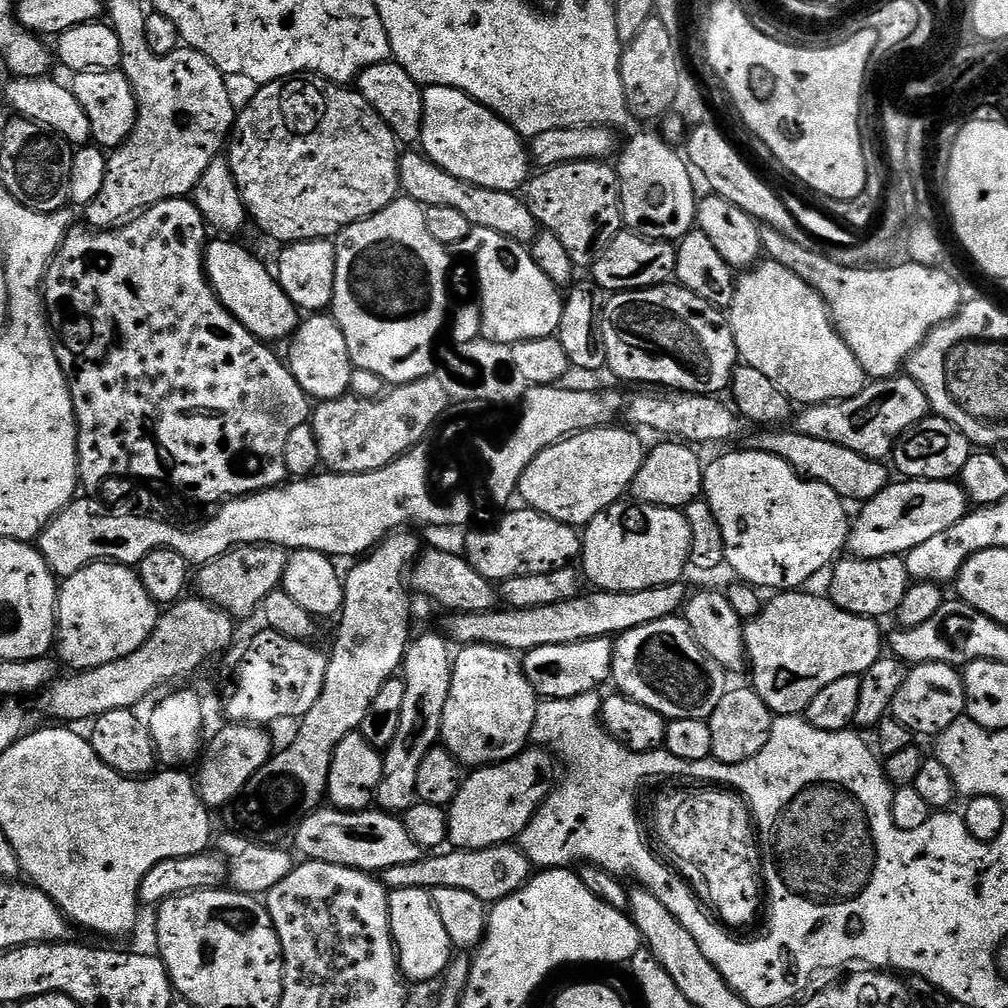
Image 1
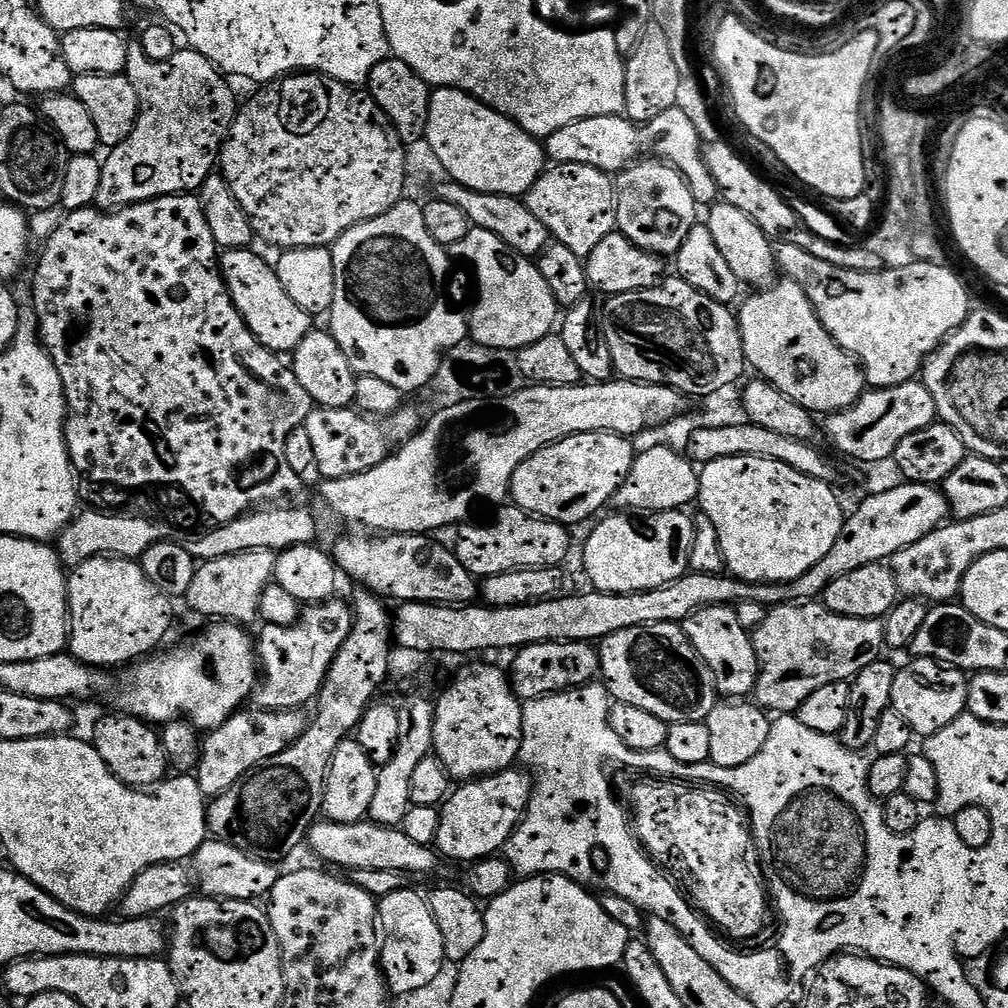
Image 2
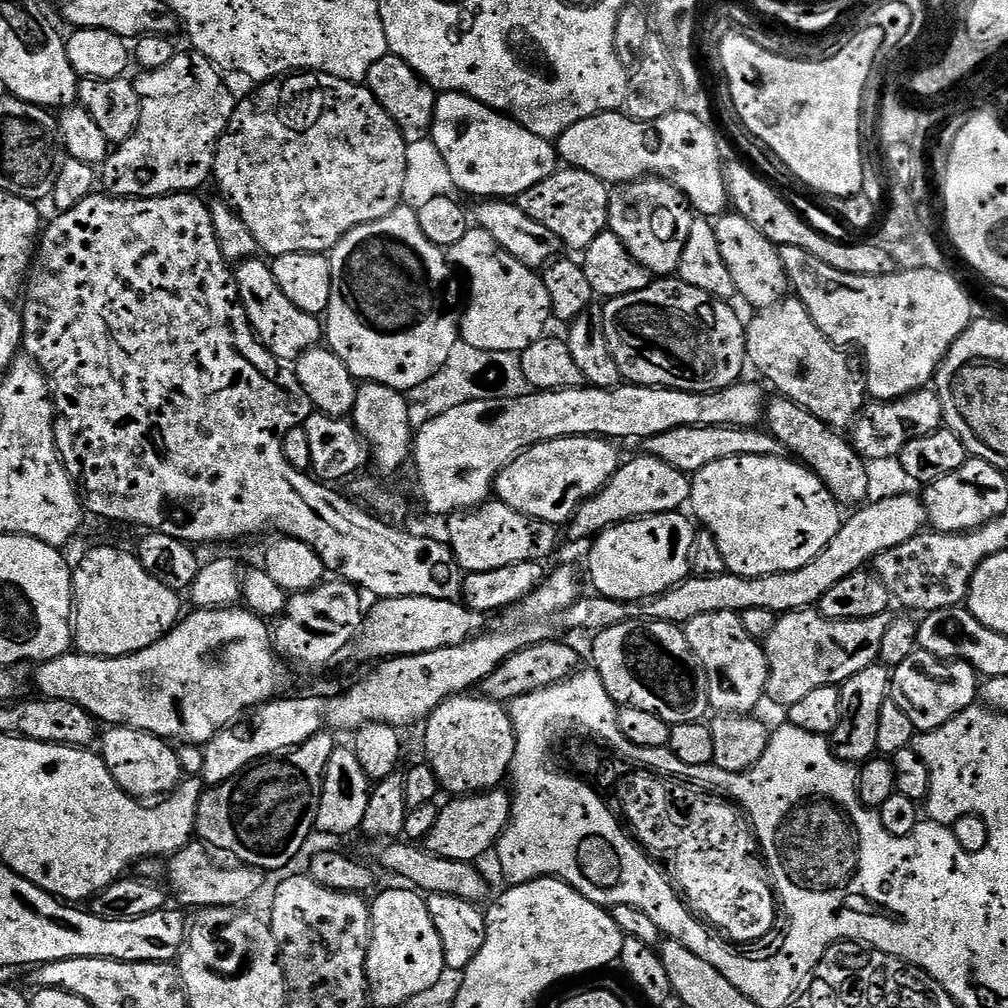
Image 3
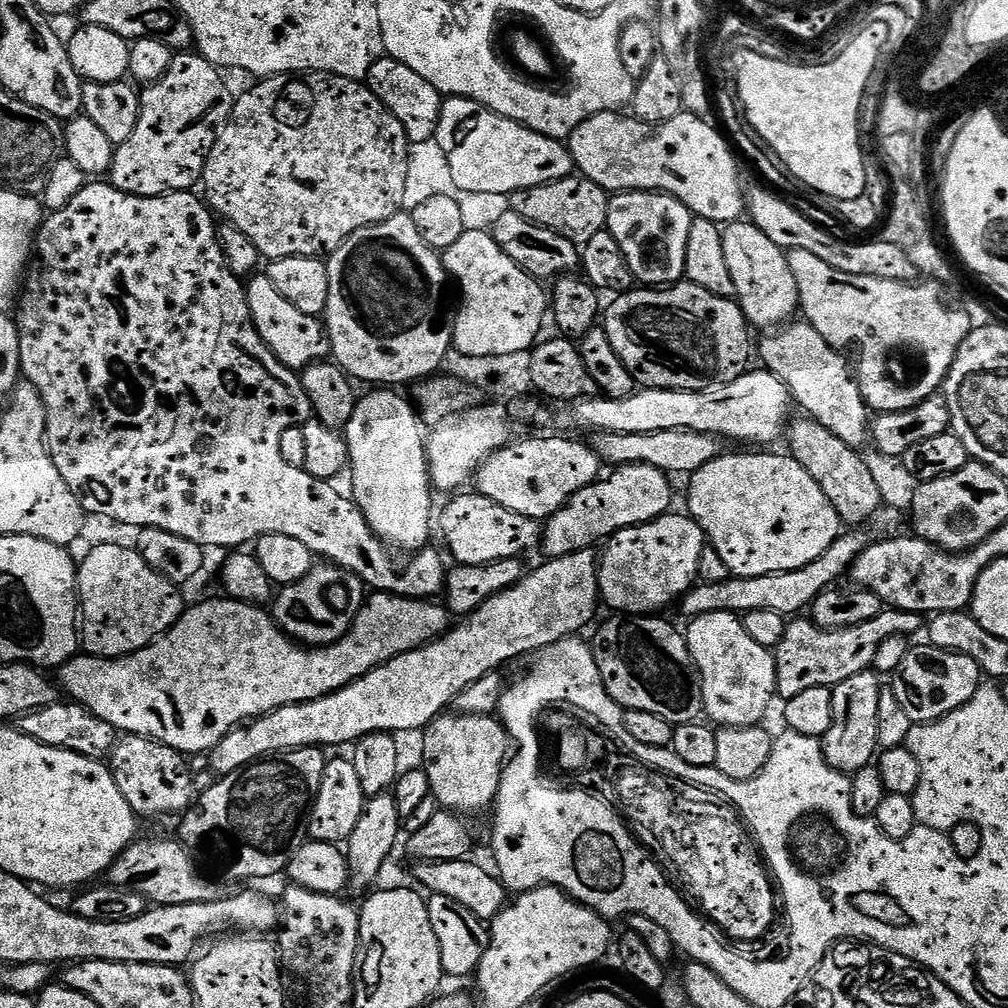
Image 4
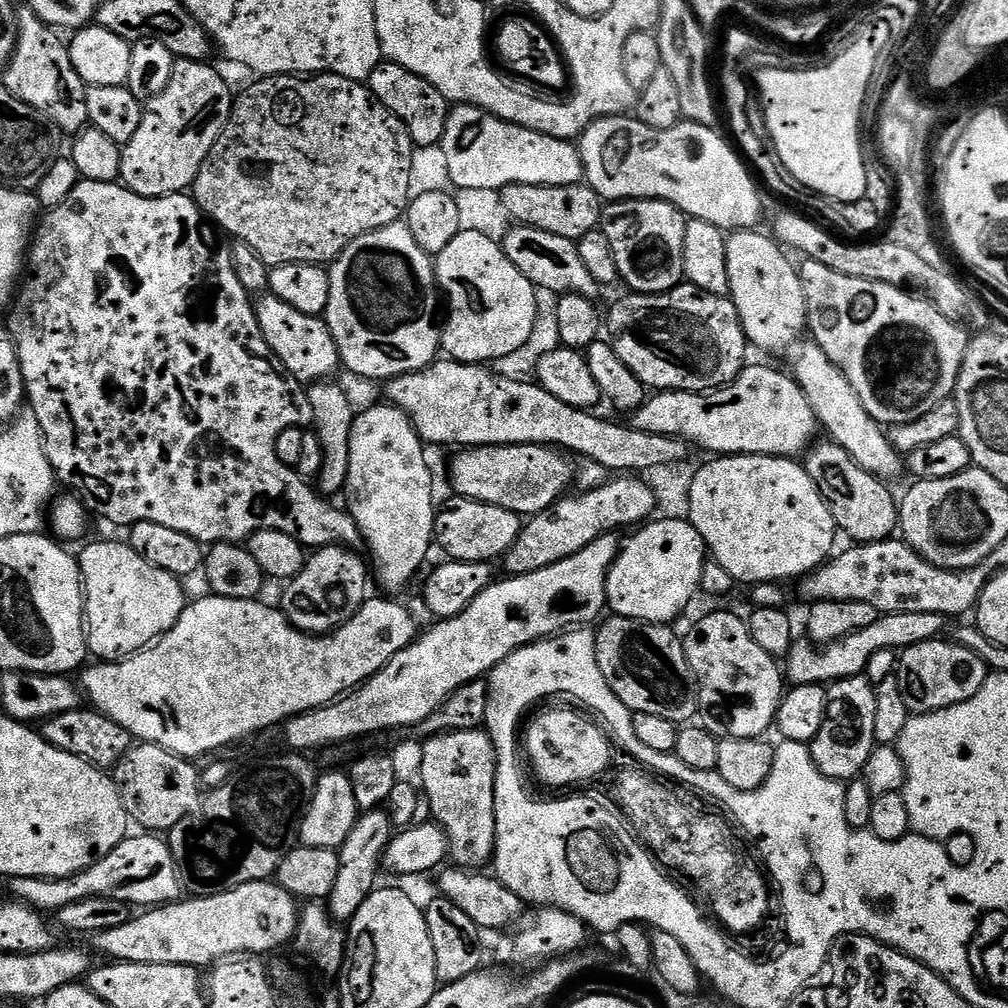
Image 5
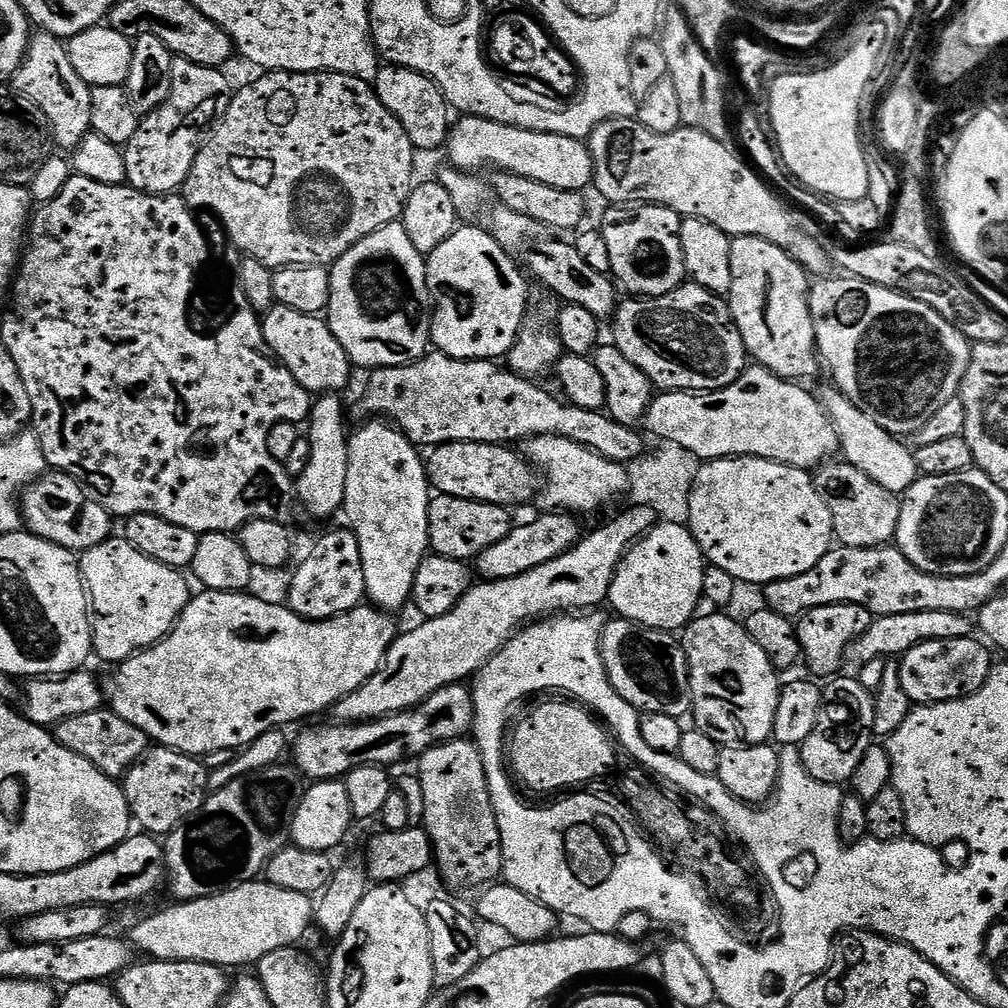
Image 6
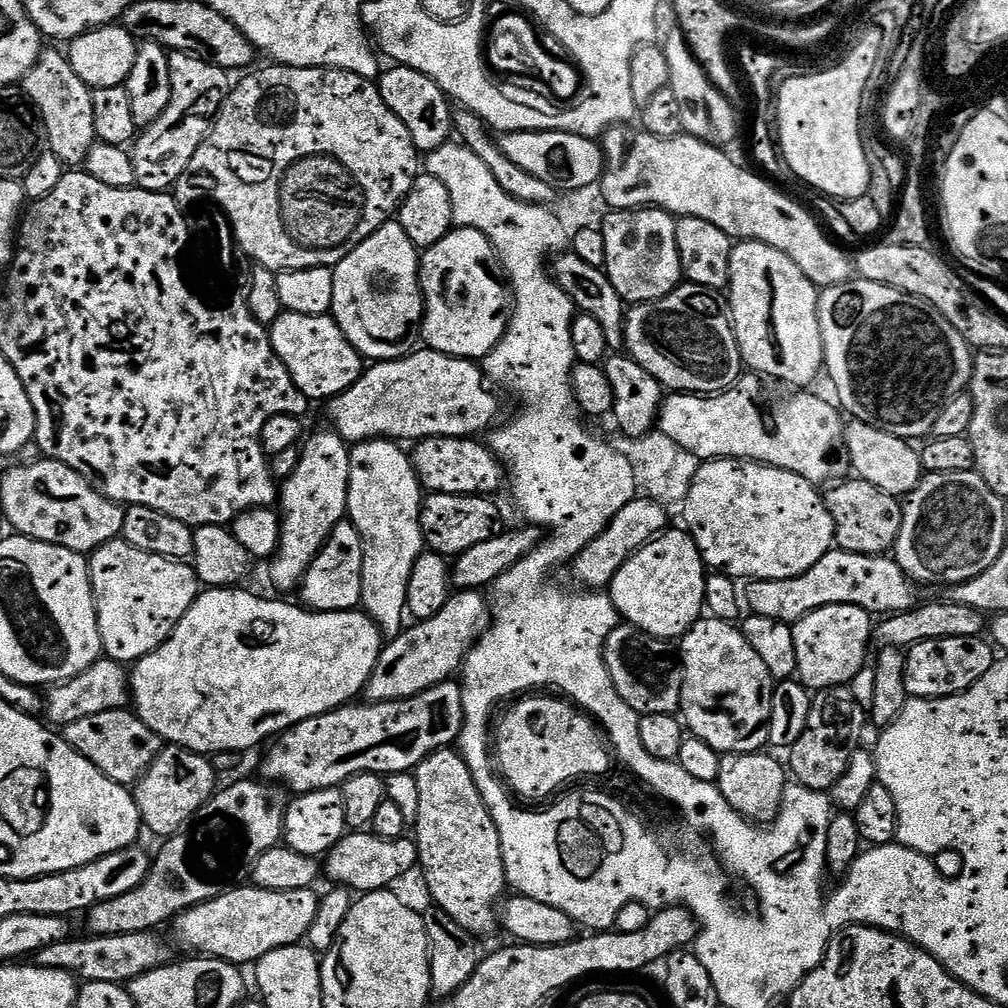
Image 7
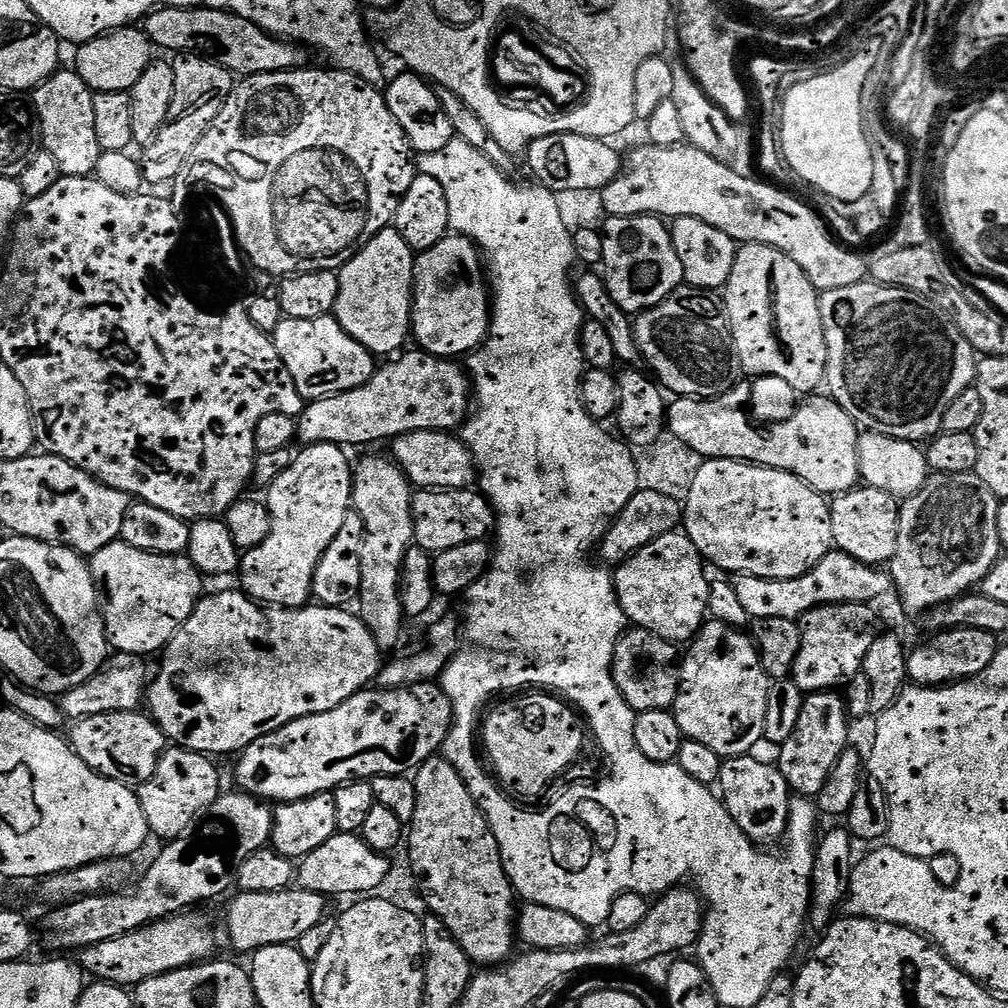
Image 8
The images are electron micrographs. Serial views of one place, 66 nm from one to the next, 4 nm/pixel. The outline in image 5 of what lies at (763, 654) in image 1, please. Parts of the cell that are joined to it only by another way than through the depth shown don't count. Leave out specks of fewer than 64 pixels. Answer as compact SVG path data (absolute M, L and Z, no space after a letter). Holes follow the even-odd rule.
M890 612L877 615L866 630L858 630L846 638L836 640L833 644L823 646L807 639L797 639L786 657L786 680L789 685L822 684L831 685L838 680L845 680L851 676L861 675L867 669L870 658L878 654L878 650L891 648L903 650L914 646L918 642L935 640L946 624L945 617L934 614L906 614L905 612Z

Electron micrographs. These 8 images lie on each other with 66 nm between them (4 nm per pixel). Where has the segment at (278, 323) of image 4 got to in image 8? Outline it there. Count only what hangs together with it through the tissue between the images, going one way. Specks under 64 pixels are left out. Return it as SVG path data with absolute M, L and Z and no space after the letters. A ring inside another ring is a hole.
M335 315L301 320L285 318L271 337L286 370L290 370L290 378L294 378L294 386L298 386L298 394L306 402L354 390L365 384L378 367L377 357L355 340L336 321Z

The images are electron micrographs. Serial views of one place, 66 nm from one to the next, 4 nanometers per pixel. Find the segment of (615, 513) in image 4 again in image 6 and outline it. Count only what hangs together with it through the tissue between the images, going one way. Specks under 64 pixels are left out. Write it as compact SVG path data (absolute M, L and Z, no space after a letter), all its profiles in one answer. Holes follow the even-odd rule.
M548 510L537 520L529 524L517 523L502 538L502 542L494 542L490 550L482 550L482 554L474 561L474 572L481 581L505 580L506 578L518 578L518 574L526 574L538 566L548 564L554 558L570 551L582 538L580 524L575 515L563 510Z

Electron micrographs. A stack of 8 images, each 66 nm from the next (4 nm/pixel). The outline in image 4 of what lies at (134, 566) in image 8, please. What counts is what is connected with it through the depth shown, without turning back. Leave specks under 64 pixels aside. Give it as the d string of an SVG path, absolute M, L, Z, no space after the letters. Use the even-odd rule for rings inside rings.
M98 546L78 564L82 648L90 656L128 656L172 629L185 611L181 589L158 574L134 549Z

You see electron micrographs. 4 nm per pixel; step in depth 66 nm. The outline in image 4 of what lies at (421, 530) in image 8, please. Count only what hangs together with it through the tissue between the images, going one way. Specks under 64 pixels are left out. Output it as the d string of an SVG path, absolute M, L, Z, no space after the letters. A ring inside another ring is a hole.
M475 490L453 495L449 500L452 501L441 512L439 509L438 532L444 535L443 547L451 559L453 556L456 564L482 566L506 558L520 558L525 555L523 552L528 552L535 544L537 547L541 543L541 521L514 514L514 510L498 506L498 502L480 495Z

